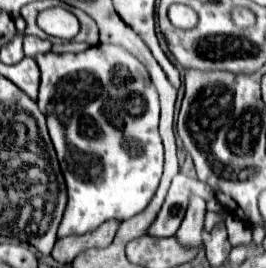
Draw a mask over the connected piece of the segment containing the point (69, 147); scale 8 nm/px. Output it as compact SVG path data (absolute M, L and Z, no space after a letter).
M96 44L80 54L38 54L40 94L38 108L46 116L48 132L66 180L68 204L58 228L58 238L96 230L108 220L128 220L142 212L152 200L164 164L162 140L158 134L158 94L142 62L128 50L112 44Z

